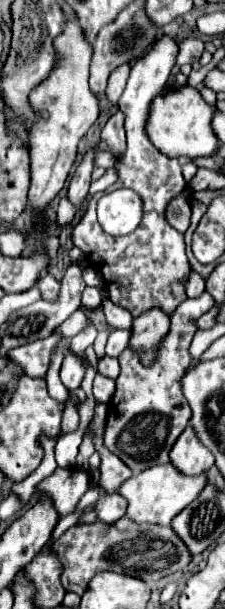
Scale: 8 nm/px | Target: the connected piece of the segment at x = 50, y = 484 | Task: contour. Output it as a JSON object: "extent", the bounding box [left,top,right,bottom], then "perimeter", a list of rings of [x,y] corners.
{"extent":[39,467,89,517],"perimeter":[[[57,467],[53,475],[45,477],[39,483],[39,489],[55,501],[59,515],[65,517],[75,511],[79,499],[89,489],[89,475],[77,467],[67,467],[67,469]]]}

